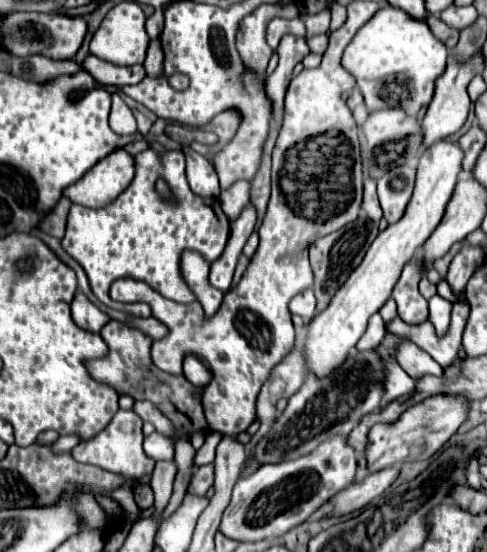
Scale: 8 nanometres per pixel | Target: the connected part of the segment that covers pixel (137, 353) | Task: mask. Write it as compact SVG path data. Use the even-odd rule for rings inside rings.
M109 321L101 329L101 337L109 345L109 355L105 359L87 363L89 373L93 377L97 377L97 381L109 383L117 393L129 393L129 395L133 395L133 399L147 399L147 401L155 403L179 427L179 433L187 439L189 439L191 431L197 431L197 429L205 431L201 399L195 399L191 395L193 385L187 379L183 379L183 375L173 377L163 371L157 371L157 367L151 367L151 355L149 355L149 349L153 343L151 339L145 339L145 335L141 335L141 331L131 329L119 321ZM133 391L141 391L141 393L133 393Z

